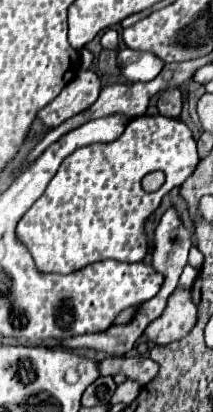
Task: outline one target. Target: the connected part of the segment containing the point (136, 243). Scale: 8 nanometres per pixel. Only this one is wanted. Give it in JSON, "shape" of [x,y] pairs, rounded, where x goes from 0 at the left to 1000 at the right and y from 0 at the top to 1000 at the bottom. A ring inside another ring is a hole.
{"shape":[[[765,279],[634,284],[606,294],[587,323],[549,342],[408,352],[300,386],[202,476],[155,493],[141,512],[89,536],[80,575],[136,604],[192,663],[352,663],[484,629],[653,638],[700,609],[681,536],[746,502],[765,473],[784,473],[812,454],[840,454],[906,420],[925,391],[925,347],[859,294]],[[709,415],[775,420],[765,468],[671,464],[662,434]]]}

